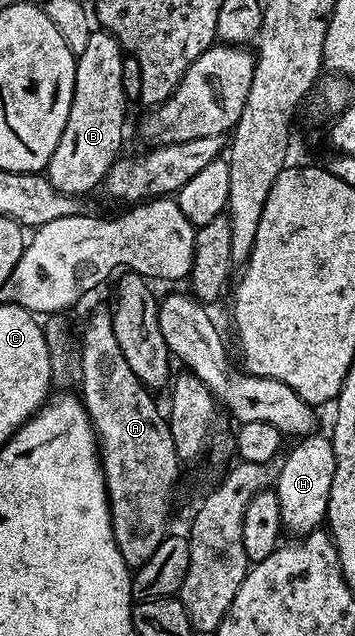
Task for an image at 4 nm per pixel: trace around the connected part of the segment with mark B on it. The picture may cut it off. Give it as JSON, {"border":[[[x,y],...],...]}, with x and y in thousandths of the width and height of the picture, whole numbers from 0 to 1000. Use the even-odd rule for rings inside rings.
{"border":[[[293,49],[254,50],[245,74],[214,85],[217,110],[211,137],[200,156],[200,175],[189,181],[189,200],[166,212],[166,225],[144,244],[132,261],[132,277],[163,302],[203,307],[251,307],[262,296],[296,283],[301,269],[344,245],[341,220],[352,215],[352,164],[358,154],[346,143],[346,79],[313,53]]]}

